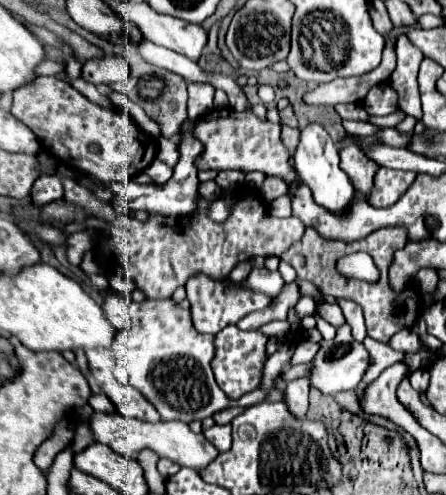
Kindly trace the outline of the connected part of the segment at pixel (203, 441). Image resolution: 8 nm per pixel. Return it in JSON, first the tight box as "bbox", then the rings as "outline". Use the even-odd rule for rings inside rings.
{"bbox":[89,412,219,470],"outline":[[[93,412],[93,416],[89,418],[89,430],[95,438],[95,442],[107,444],[109,448],[135,458],[141,450],[149,448],[155,454],[159,454],[159,458],[169,458],[173,462],[177,462],[179,466],[187,466],[193,470],[205,468],[211,460],[215,460],[215,456],[219,454],[213,444],[203,436],[203,434],[195,434],[189,430],[189,426],[181,420],[159,420],[159,422],[143,422],[143,420],[135,420],[135,418],[127,418],[119,412]]]}

